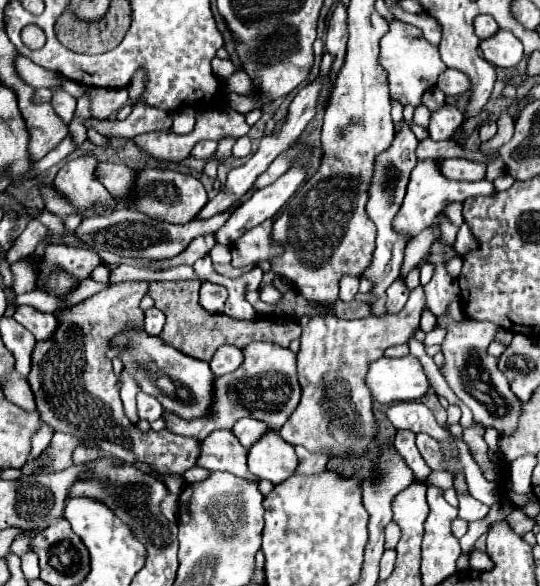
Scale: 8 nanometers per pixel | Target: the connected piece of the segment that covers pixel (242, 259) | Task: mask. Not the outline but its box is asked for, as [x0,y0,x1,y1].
[231,220,281,268]

